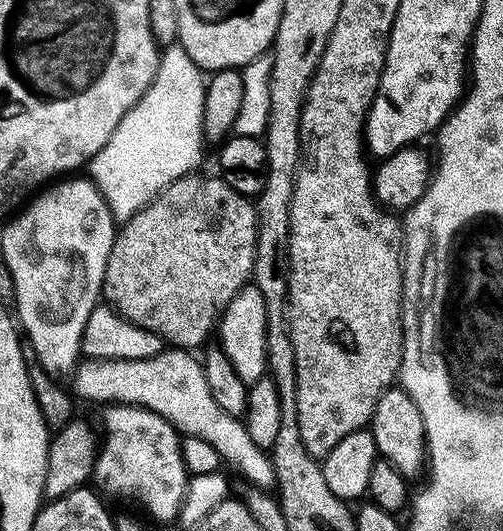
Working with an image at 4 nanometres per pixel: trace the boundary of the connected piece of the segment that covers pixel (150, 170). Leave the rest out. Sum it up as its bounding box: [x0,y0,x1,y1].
[87,44,207,221]

